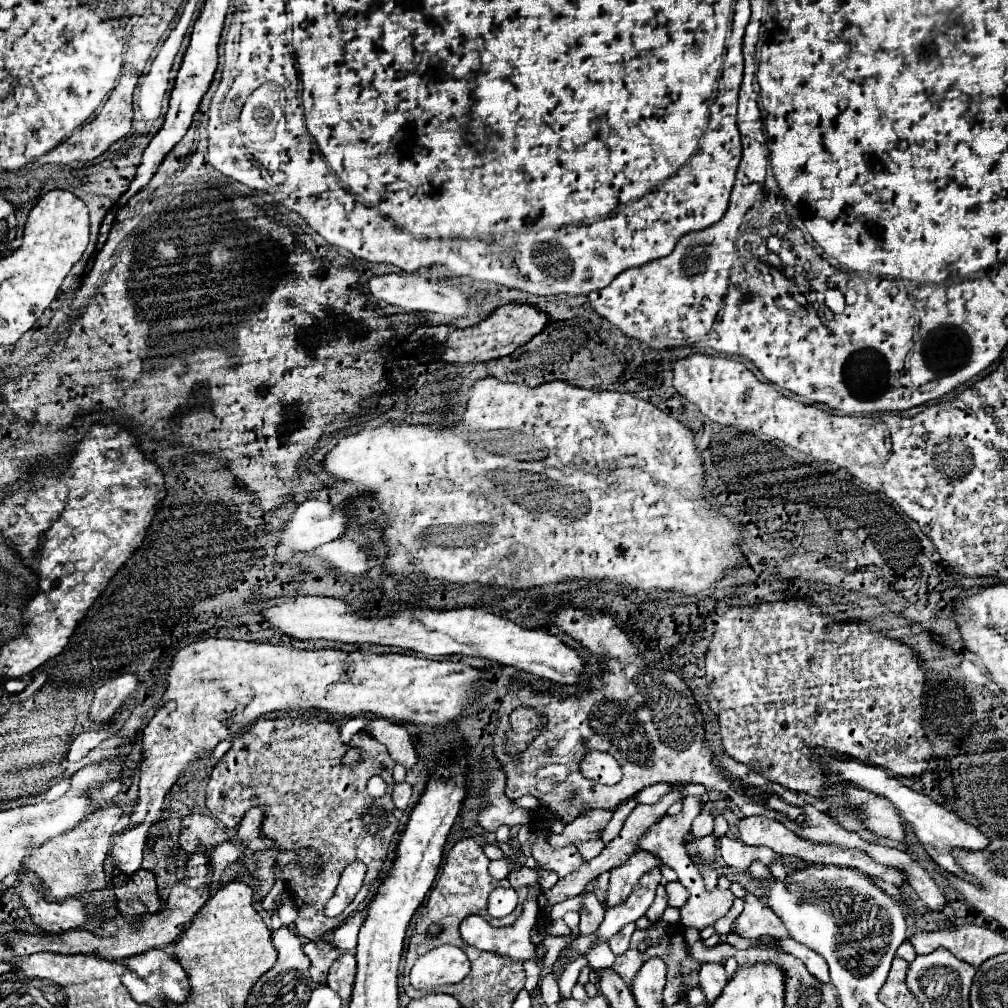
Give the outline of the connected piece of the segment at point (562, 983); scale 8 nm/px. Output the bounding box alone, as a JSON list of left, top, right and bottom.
[558,954,588,998]

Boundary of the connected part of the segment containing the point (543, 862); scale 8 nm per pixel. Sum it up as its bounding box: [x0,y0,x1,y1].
[532,826,580,878]

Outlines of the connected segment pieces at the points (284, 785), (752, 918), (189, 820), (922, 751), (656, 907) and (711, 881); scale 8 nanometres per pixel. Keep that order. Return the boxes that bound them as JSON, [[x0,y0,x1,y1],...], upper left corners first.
[[208,720,398,940],[732,892,790,938],[180,814,230,854],[706,600,932,796],[646,886,668,920],[700,864,718,892]]

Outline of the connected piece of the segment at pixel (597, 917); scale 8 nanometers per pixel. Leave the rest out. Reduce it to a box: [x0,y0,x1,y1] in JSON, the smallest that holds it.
[580,894,606,936]

